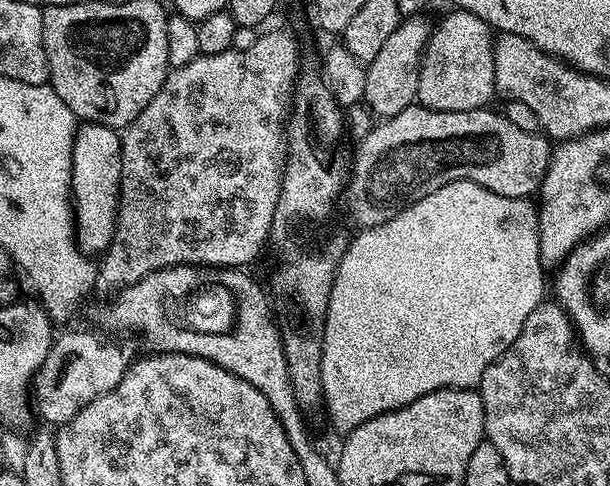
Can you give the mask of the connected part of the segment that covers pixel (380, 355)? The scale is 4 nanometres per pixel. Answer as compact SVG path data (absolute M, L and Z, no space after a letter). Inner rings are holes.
M456 180L435 194L427 194L419 202L407 206L395 218L374 228L361 228L358 236L347 244L343 258L331 286L331 302L325 315L325 331L321 337L321 391L323 404L329 407L329 416L341 434L348 434L363 422L384 412L407 406L423 394L431 394L444 388L476 389L481 383L487 366L491 366L519 338L523 322L531 315L531 310L545 299L545 275L547 269L539 254L538 205L529 198L503 198L475 182Z

